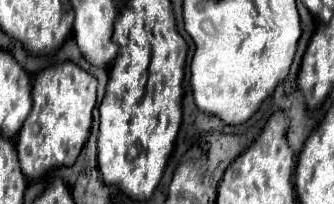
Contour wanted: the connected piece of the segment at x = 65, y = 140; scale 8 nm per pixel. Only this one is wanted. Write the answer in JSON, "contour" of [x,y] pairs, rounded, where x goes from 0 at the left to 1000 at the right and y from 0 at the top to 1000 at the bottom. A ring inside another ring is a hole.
{"contour":[[[225,304],[135,333],[99,402],[99,539],[51,676],[57,804],[87,882],[111,882],[159,824],[219,814],[260,696],[272,627],[272,549],[284,529],[290,392]]]}

